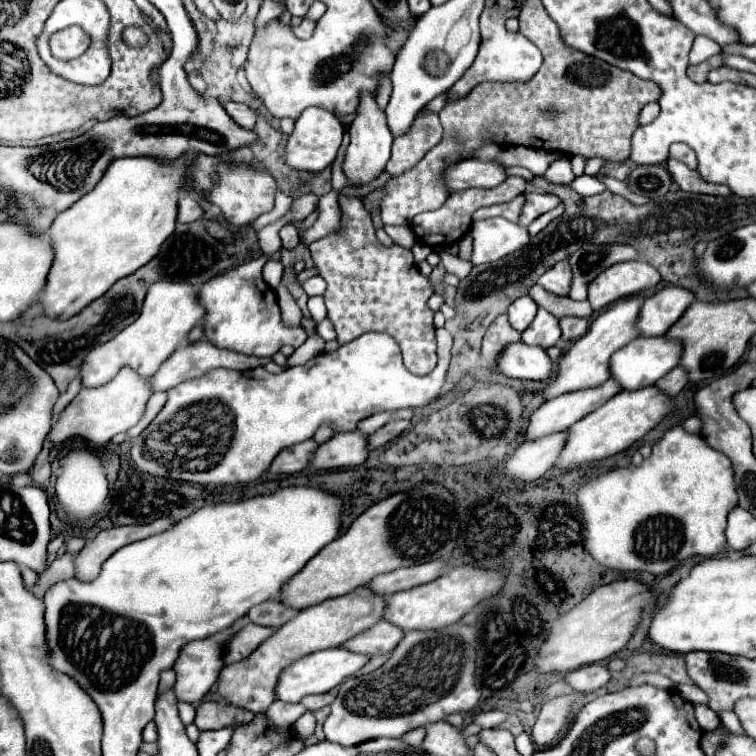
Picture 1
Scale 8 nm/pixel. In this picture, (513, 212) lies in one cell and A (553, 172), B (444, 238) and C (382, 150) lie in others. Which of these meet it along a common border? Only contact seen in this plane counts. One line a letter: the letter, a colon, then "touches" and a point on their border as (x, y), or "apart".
A: apart
B: touches (495, 204)
C: apart

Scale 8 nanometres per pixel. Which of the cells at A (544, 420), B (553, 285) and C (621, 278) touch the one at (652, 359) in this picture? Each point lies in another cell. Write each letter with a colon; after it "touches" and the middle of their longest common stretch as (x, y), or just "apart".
A: touches (616, 382)
B: apart
C: apart

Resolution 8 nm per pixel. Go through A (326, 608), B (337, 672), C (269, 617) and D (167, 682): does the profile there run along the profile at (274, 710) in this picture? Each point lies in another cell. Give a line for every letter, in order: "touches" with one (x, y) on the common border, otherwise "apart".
A: touches (269, 705)
B: touches (287, 702)
C: apart
D: apart

